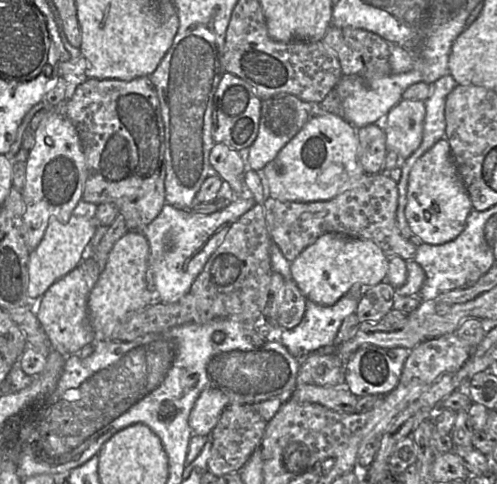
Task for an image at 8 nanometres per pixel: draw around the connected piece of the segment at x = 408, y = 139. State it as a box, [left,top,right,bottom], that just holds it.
[375,99,425,159]

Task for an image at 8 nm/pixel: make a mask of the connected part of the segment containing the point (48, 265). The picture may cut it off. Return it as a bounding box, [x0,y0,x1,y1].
[28,215,98,296]

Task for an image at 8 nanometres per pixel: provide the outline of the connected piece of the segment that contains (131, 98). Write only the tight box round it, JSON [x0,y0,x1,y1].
[53,76,166,231]

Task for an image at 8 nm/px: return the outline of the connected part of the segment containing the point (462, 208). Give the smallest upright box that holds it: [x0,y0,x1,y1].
[406,138,472,245]

